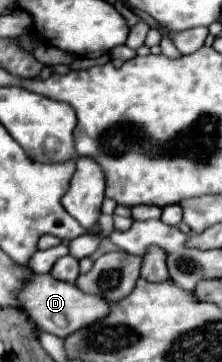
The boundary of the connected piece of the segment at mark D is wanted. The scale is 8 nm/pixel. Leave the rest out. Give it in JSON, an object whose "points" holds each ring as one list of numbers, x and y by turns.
{"points":[[34,275,34,279,26,283,24,289,18,293,18,299,22,301,22,307,26,309,30,319,40,329,44,329,46,333,58,335,62,339,76,333,78,329,90,327,92,323,104,319,110,313,110,305,104,297,84,293,74,283,58,281,52,275]]}

